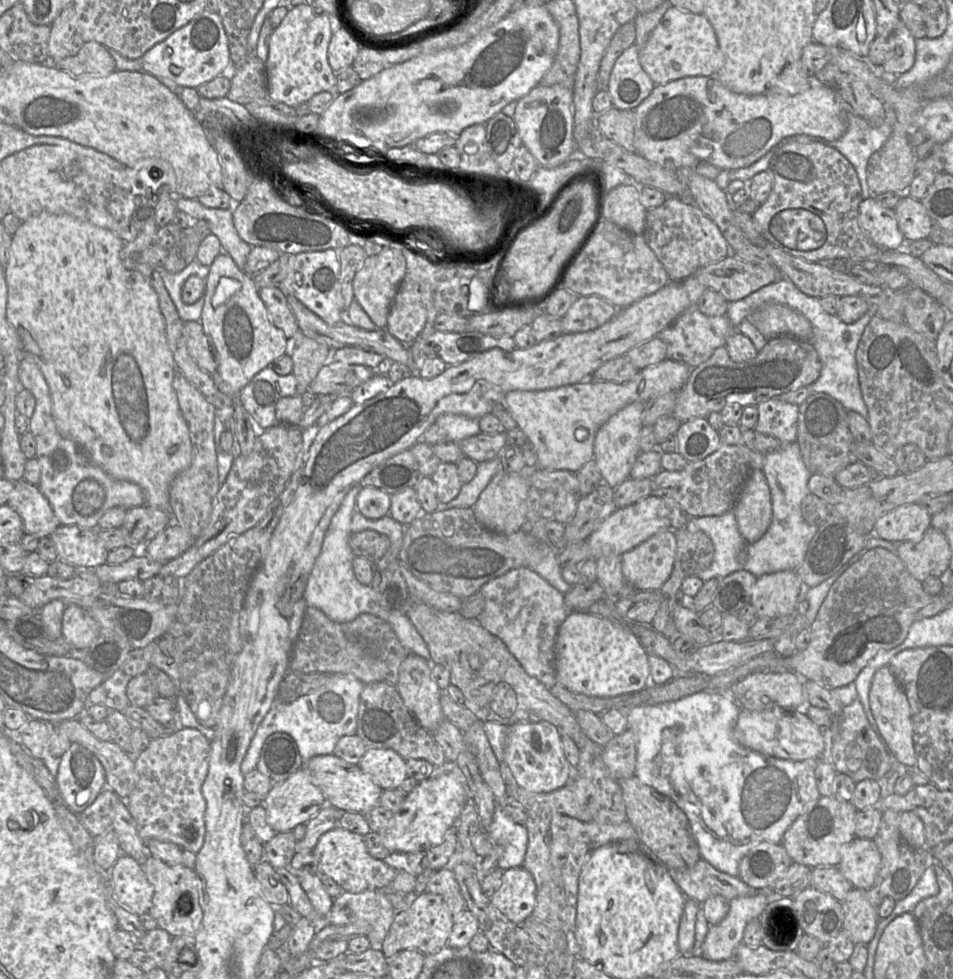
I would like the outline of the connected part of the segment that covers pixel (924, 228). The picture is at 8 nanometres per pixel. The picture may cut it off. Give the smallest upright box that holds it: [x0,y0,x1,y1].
[895,194,934,243]

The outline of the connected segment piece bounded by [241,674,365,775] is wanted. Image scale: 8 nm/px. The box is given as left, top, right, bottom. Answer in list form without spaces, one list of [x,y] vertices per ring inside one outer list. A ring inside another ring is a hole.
[[[329,674],[322,686],[306,695],[290,702],[277,699],[251,740],[241,763],[241,773],[246,775],[256,769],[261,748],[273,733],[289,734],[295,740],[304,762],[314,756],[332,754],[337,741],[342,736],[356,733],[360,694],[364,686],[365,684],[353,675]]]

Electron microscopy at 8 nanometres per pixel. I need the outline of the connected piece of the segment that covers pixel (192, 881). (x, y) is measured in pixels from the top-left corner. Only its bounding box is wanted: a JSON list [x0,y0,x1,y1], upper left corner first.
[142,855,203,938]

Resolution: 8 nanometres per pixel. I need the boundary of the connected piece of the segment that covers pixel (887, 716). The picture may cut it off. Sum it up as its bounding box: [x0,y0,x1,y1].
[869,666,917,767]

